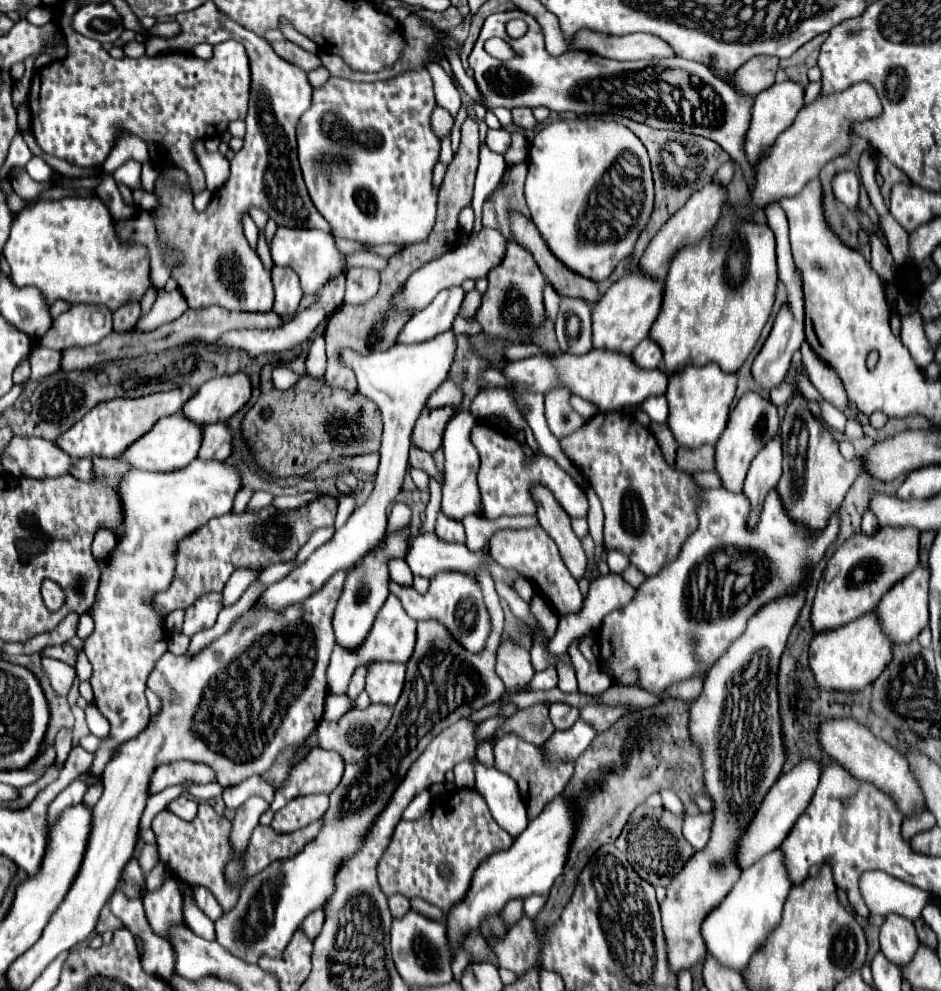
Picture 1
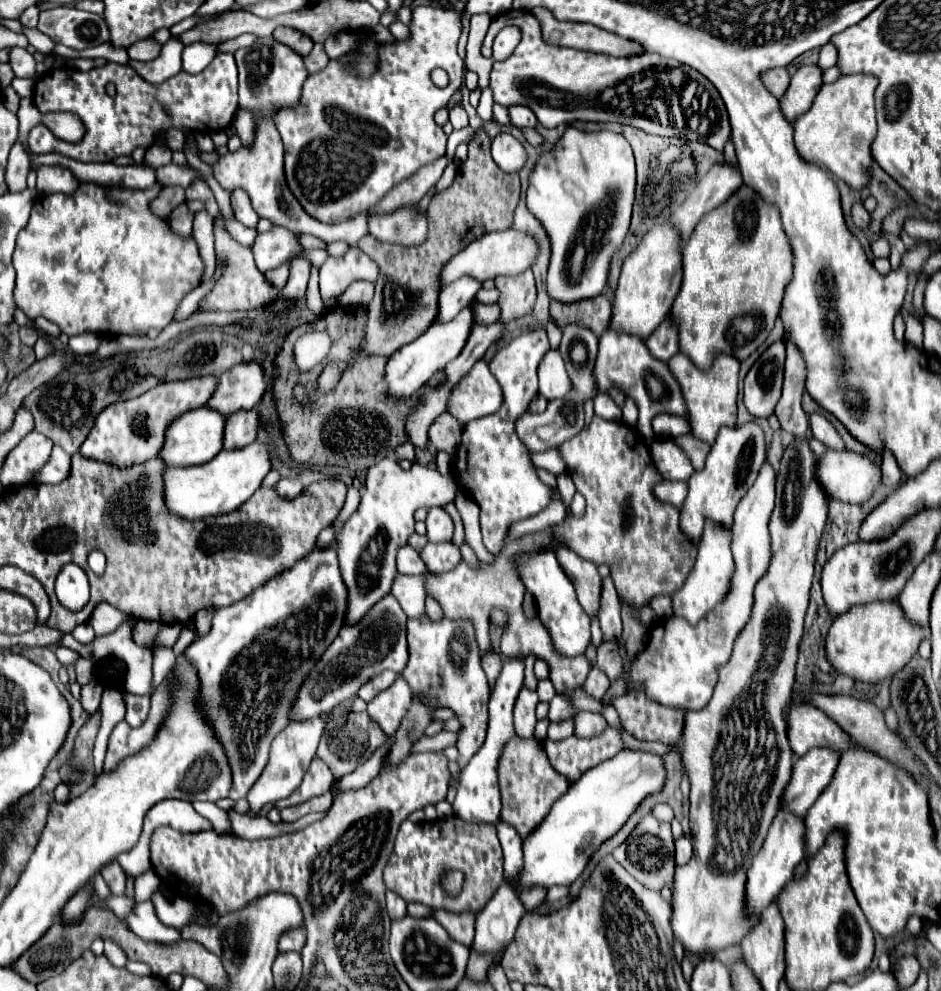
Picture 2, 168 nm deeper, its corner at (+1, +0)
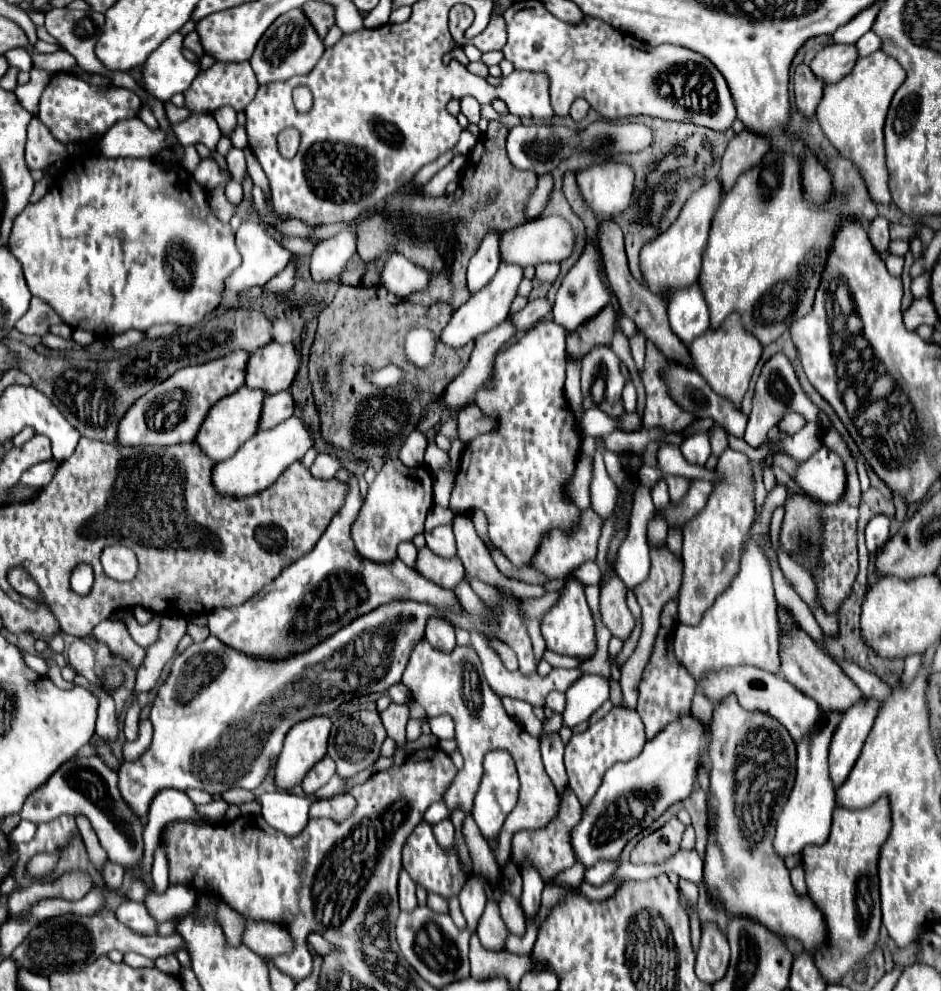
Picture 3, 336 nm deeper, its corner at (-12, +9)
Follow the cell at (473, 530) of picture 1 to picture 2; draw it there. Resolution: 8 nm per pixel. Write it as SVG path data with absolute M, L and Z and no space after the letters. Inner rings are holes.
M398 575L392 585L392 595L398 599L408 619L422 619L422 615L426 615L426 609L424 609L426 595L424 595L422 577Z

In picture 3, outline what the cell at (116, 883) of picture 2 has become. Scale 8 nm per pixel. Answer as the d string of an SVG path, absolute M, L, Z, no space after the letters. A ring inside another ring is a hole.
M107 862L105 864L105 870L103 870L103 880L105 880L105 884L109 886L109 888L113 888L113 890L117 890L119 886L121 886L121 882L123 882L123 866L119 866L119 864L115 864L115 862Z

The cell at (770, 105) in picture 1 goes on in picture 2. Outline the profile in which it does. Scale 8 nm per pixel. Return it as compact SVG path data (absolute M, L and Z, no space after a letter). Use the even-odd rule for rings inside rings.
M802 65L788 85L786 95L780 99L782 113L786 113L788 121L794 121L798 115L806 113L822 87L822 73L816 65Z

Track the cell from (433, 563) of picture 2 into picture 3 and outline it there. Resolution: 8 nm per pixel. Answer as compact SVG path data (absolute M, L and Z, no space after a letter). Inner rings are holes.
M427 546L419 550L417 566L421 574L425 574L429 580L445 586L445 588L455 588L463 578L465 578L465 568L459 560L459 556L453 558L443 558L431 552Z

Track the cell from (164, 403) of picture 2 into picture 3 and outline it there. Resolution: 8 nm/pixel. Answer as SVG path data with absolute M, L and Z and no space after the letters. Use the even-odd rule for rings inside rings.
M237 350L227 354L225 358L217 358L213 362L201 366L189 366L177 370L167 380L159 382L153 390L149 390L143 398L131 404L117 428L117 442L121 446L173 446L191 442L205 420L209 408L221 400L223 396L233 394L243 386L245 380L245 364L249 354Z

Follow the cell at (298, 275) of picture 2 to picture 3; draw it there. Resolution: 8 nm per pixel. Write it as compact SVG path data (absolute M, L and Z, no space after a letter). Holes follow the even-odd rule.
M343 230L333 238L323 240L311 254L311 278L313 282L337 280L345 264L355 254L355 234Z

